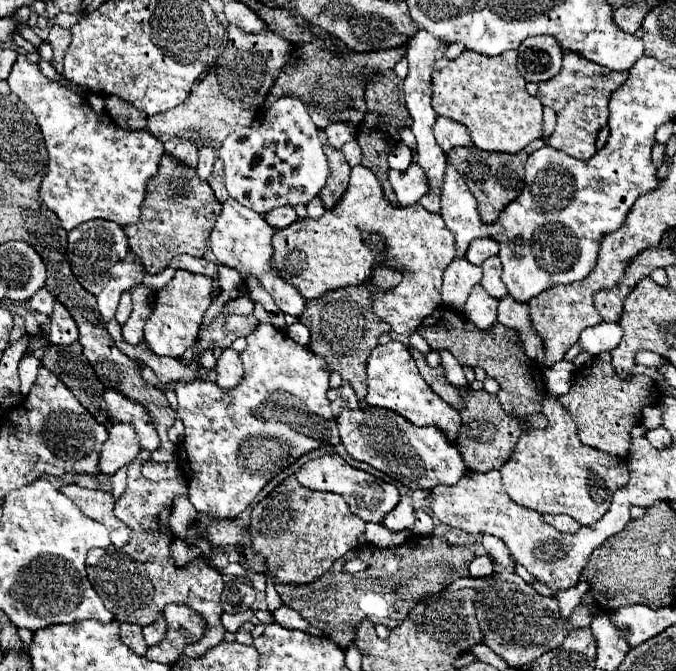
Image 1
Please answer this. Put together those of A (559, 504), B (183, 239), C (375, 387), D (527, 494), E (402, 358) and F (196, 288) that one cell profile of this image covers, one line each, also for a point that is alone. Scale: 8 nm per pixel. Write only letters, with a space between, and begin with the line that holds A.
A D
B
C E
F

